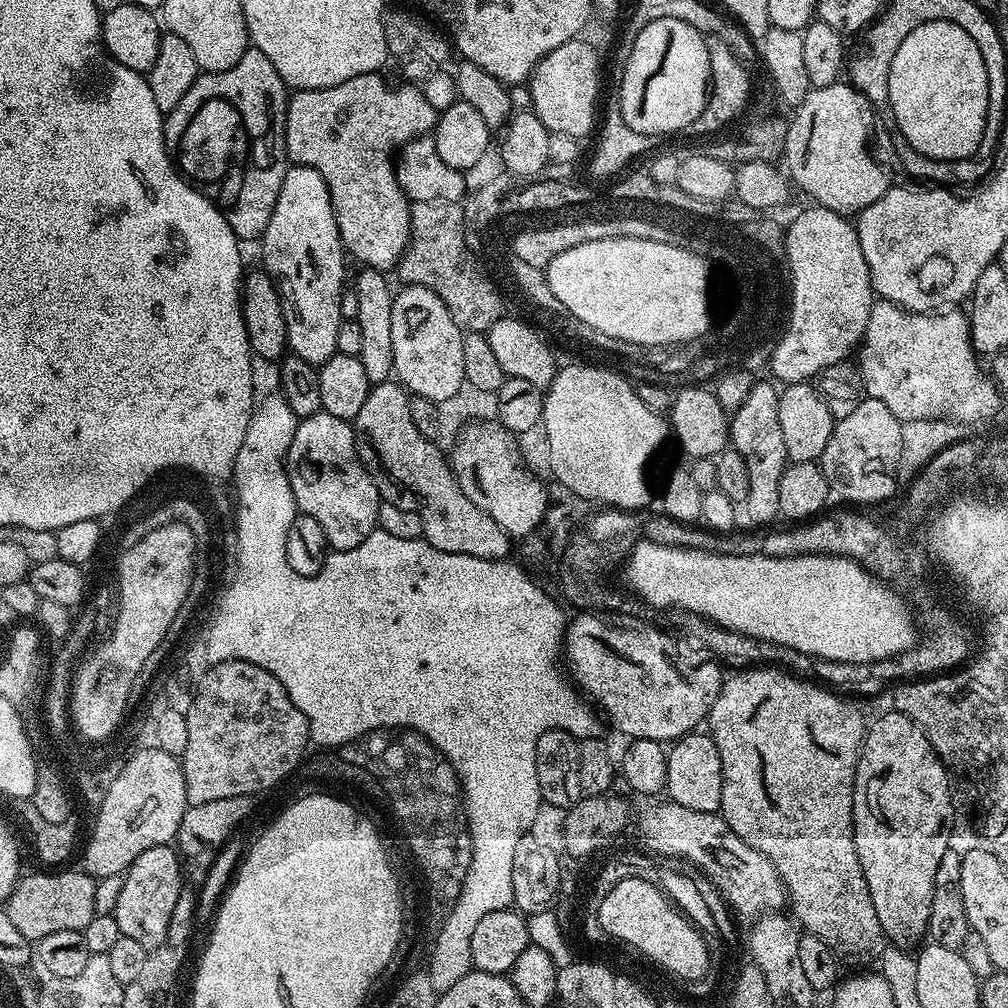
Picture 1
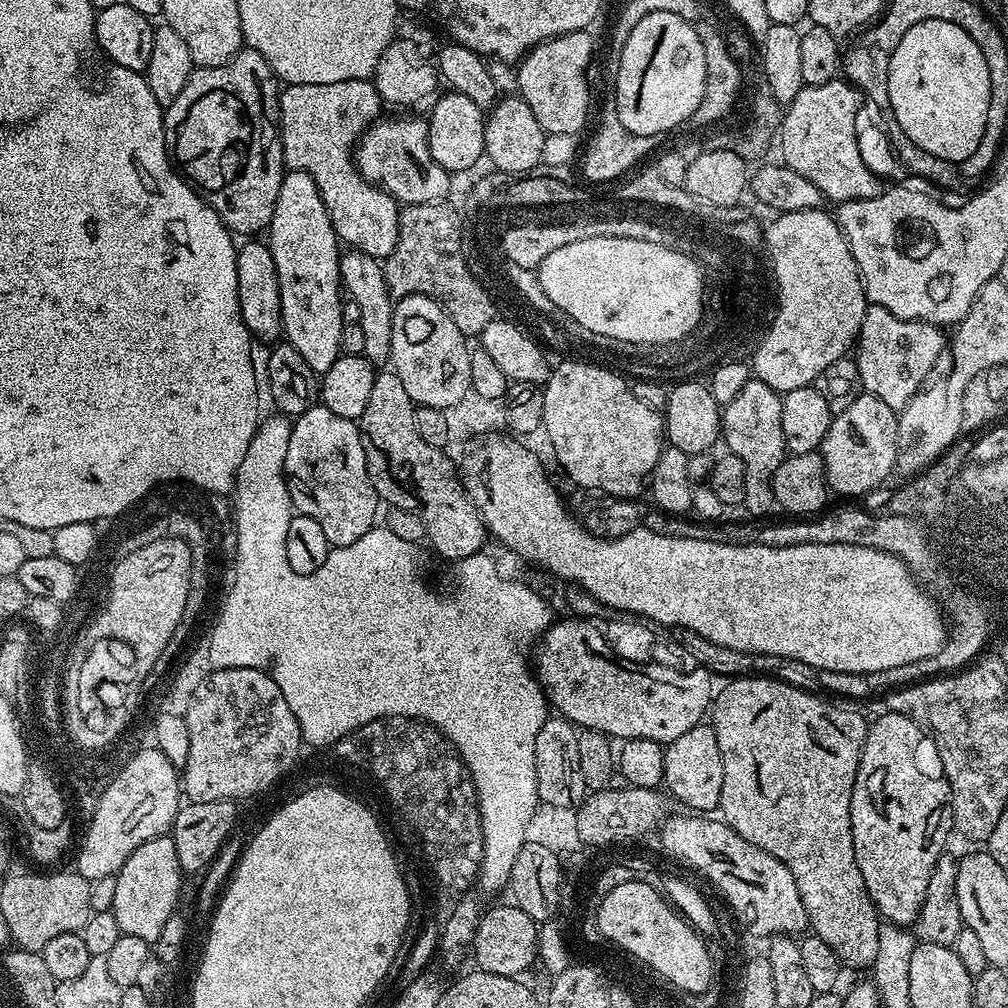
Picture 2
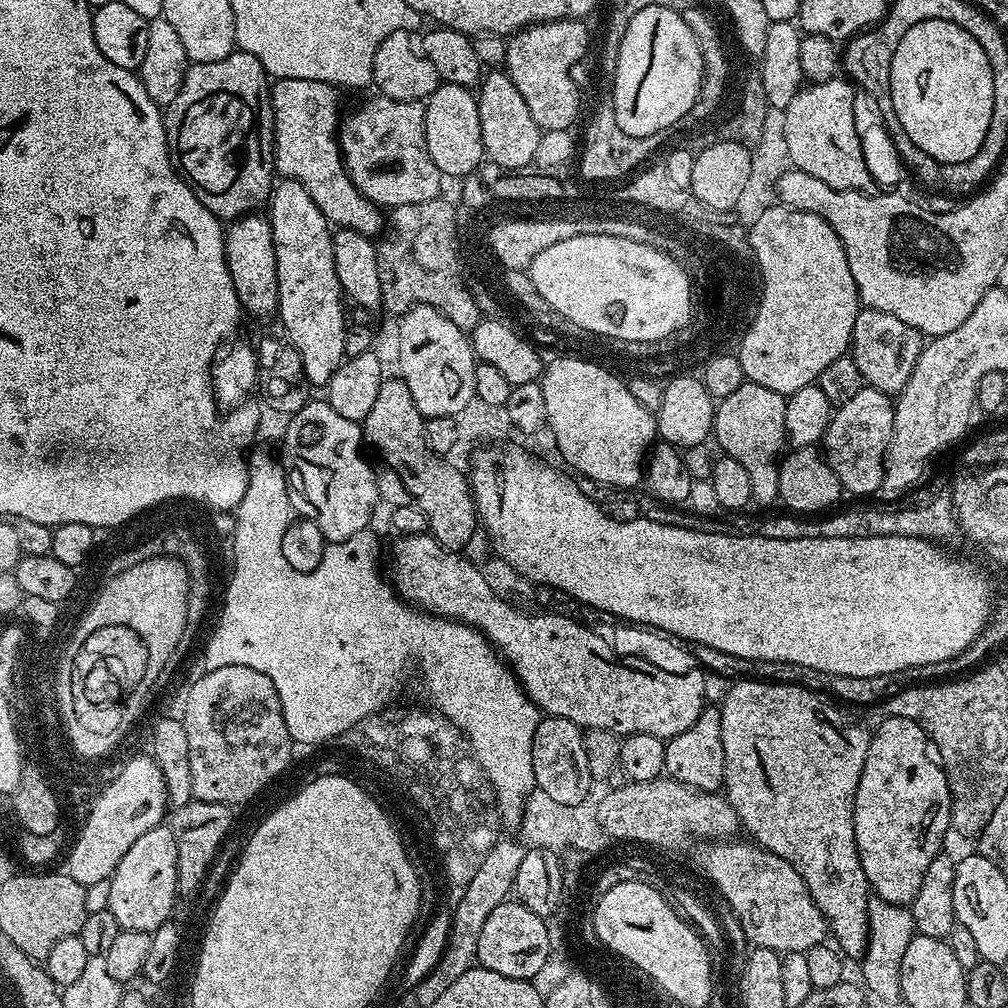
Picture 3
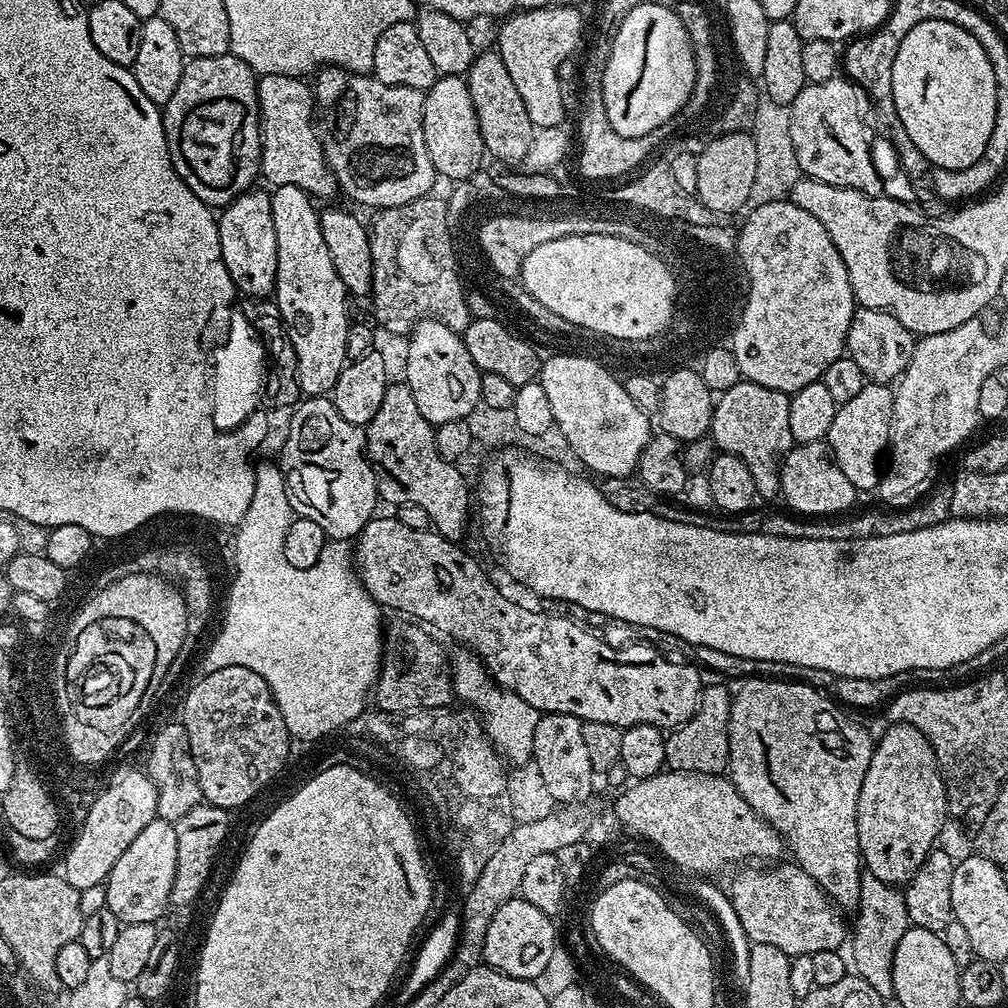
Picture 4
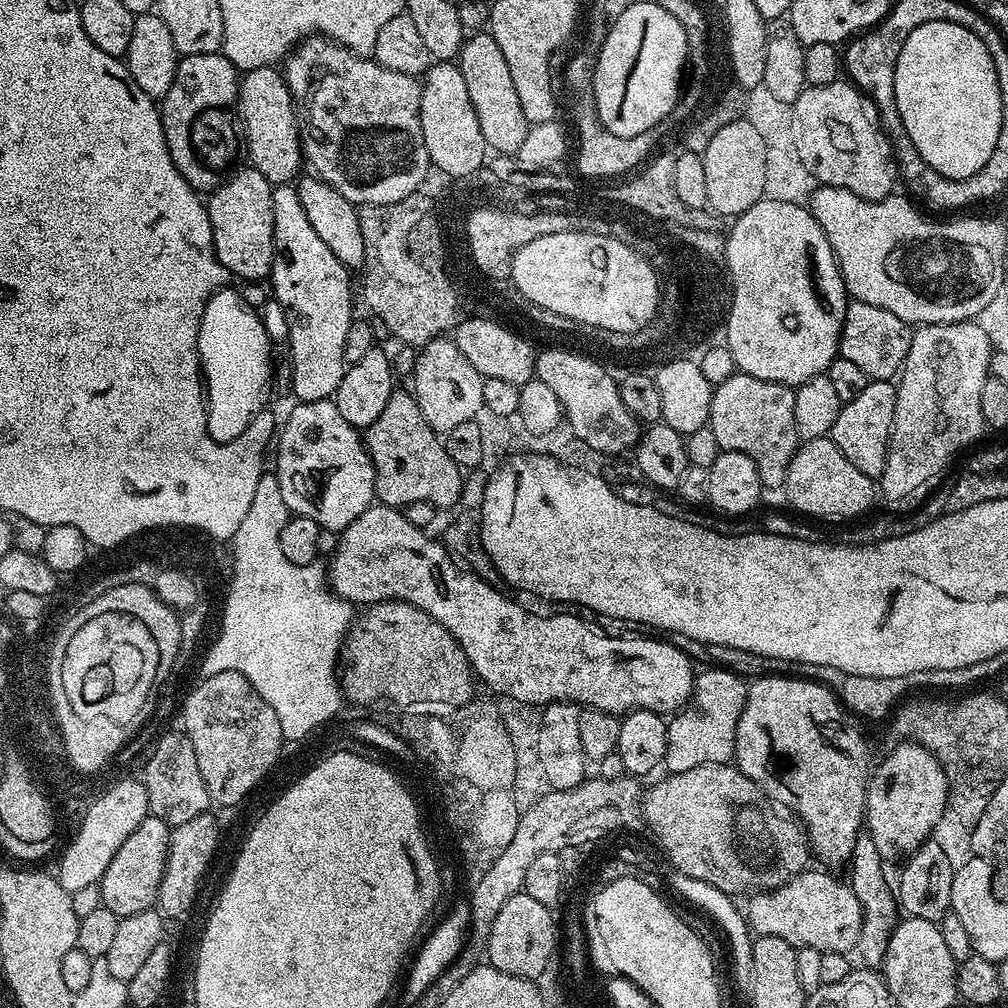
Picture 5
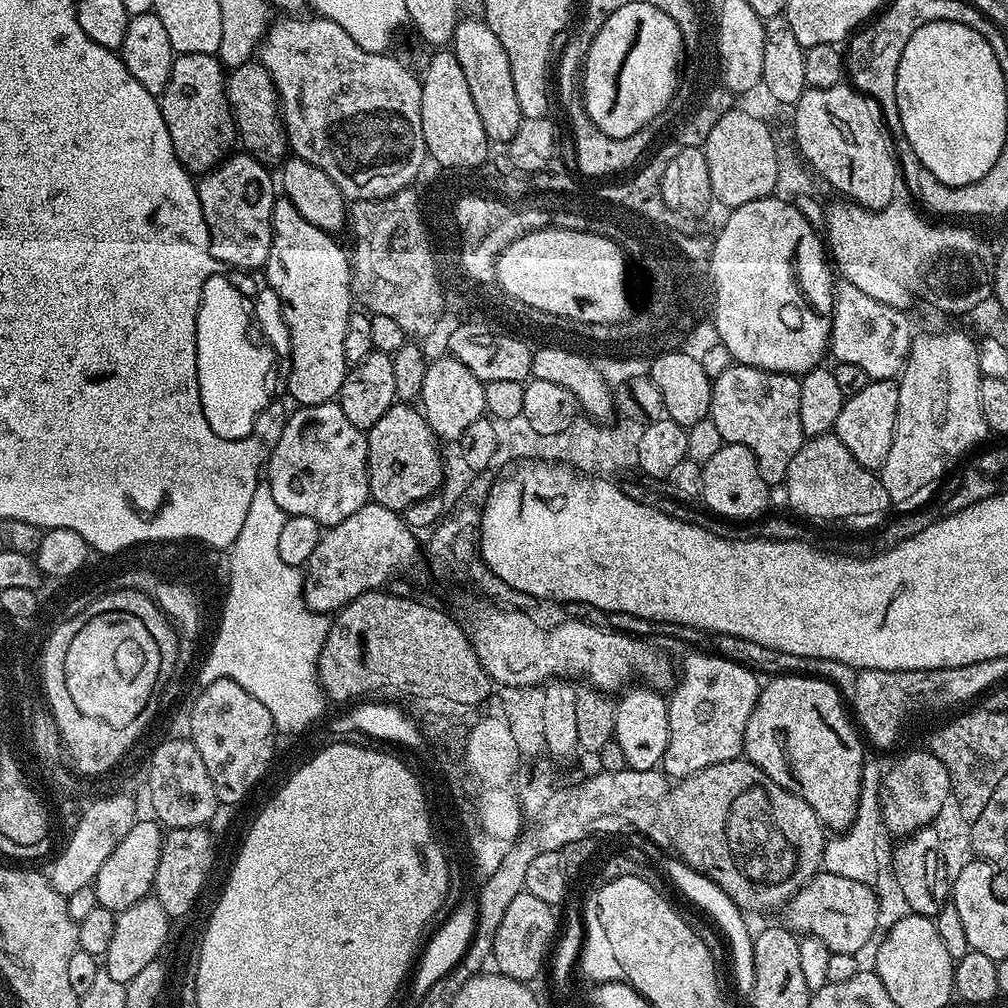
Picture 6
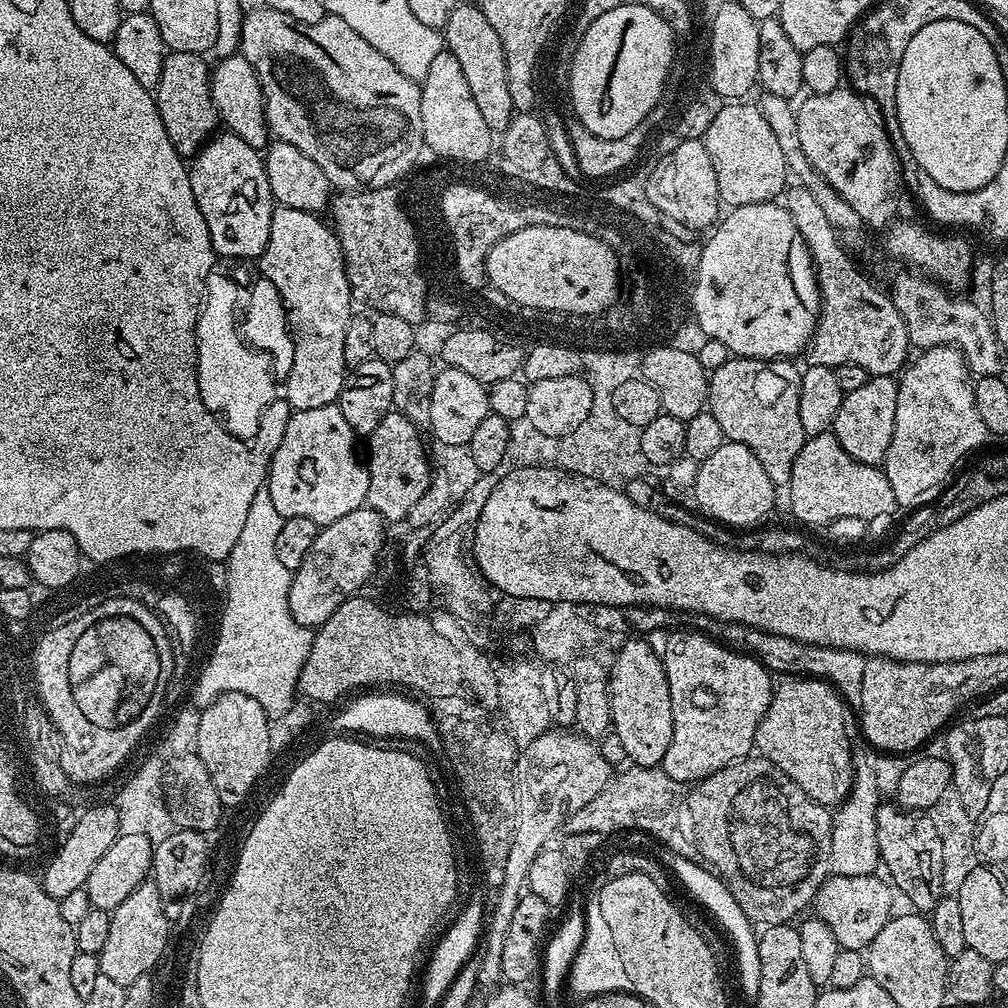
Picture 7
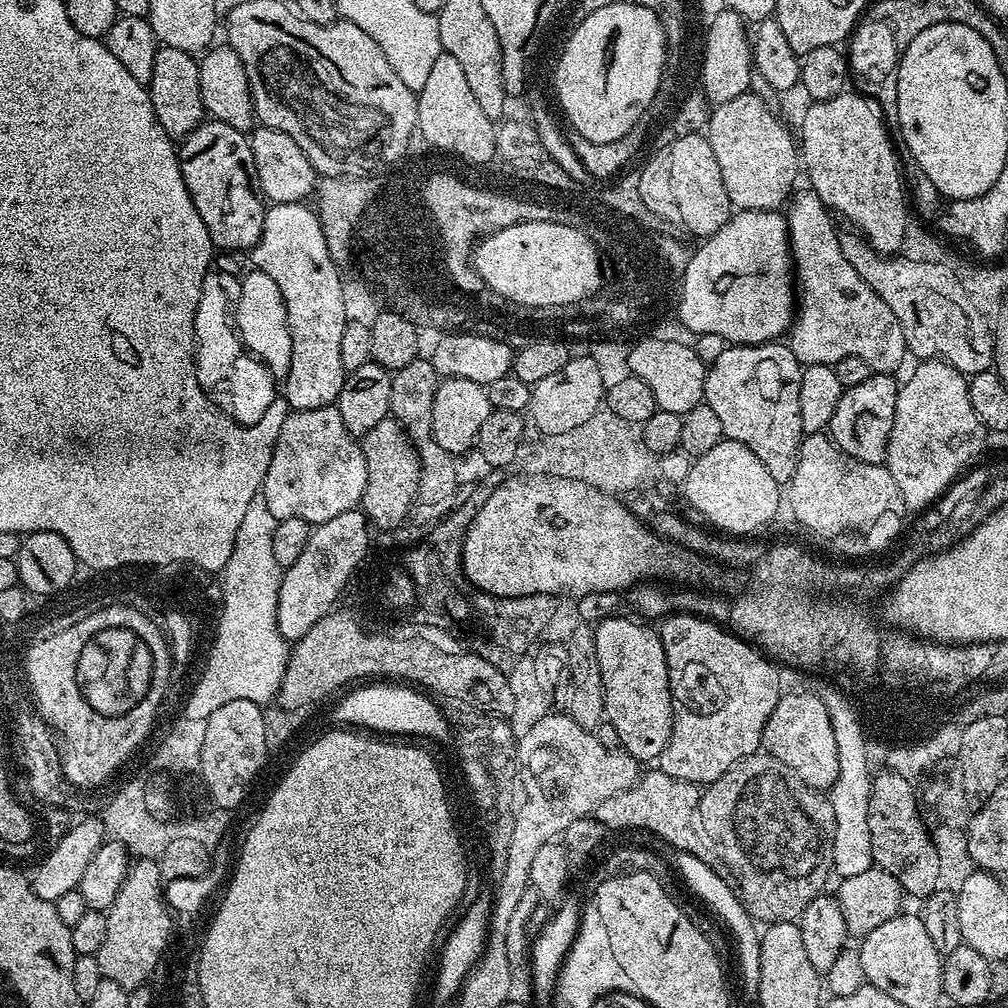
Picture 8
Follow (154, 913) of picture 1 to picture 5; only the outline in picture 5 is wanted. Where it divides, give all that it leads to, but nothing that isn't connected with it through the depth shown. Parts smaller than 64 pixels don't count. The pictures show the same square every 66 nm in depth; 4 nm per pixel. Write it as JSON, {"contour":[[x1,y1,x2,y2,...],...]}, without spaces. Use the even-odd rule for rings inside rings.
{"contour":[[150,814,138,830,118,846,118,854,114,854,110,866,106,866,106,874,99,883,103,907,123,918,149,911,157,903,163,872,167,869,169,833,168,823]]}

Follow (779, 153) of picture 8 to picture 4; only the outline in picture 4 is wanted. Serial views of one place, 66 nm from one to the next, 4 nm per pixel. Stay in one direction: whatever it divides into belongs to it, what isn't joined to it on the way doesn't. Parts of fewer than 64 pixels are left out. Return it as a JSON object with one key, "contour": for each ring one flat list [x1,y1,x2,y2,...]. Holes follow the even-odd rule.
{"contour":[[726,132,705,143,704,149,696,156,698,162,698,186,694,193,707,209,712,212,736,212,745,207,750,198,754,176,758,174,760,156,753,135,745,132]]}

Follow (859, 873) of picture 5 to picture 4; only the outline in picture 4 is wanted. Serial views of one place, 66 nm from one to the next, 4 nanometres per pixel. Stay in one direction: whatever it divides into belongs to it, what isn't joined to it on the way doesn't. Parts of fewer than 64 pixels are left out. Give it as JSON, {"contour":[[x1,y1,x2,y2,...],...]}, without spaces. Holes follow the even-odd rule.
{"contour":[[869,874,860,877,860,906,855,909,856,933,851,933,850,944,852,940,852,956,850,952,850,964,854,969,855,975,861,976,878,994,888,998,892,996,892,963,894,962,894,952,898,950,898,944,902,942,902,934,910,927,908,923,908,911,904,901,904,893,899,887,882,882,878,878]]}

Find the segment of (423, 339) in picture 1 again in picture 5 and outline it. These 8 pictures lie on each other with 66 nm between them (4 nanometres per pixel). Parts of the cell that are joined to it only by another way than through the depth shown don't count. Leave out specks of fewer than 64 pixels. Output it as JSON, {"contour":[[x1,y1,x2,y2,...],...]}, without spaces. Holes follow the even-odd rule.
{"contour":[[433,338,419,349,416,365,410,377,411,391,422,410,422,418,437,434,446,434,461,422,475,420,482,411,482,382,484,377,466,362,462,350,458,350,455,339]]}

